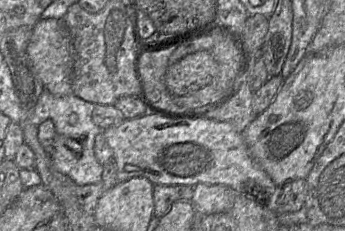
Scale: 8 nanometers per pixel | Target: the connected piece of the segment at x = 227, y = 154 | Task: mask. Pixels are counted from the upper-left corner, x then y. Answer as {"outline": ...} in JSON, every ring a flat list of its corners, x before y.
{"outline":[[147,112,136,118,124,119,103,131,117,166,116,184,133,177,145,177,154,185,195,186,199,183,226,185,238,193,249,192,251,195,257,193,258,197,260,195,260,200,264,199,265,206,276,214,297,212,305,204,306,179,276,185,252,158,242,132,238,132,229,122,203,116,167,117]]}

